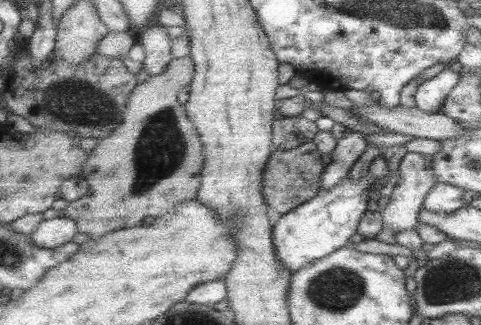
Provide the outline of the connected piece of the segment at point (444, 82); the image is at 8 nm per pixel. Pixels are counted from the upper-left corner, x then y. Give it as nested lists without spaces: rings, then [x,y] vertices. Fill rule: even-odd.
[[[447,65],[436,76],[422,82],[414,92],[416,107],[429,114],[440,113],[440,107],[444,105],[444,99],[454,89],[459,77],[459,72],[452,71],[450,65]]]

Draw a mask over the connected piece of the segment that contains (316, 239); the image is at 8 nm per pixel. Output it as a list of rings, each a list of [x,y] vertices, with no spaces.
[[[382,155],[370,164],[367,180],[342,180],[331,189],[320,191],[304,204],[299,204],[294,210],[283,214],[272,228],[272,241],[279,263],[294,274],[300,268],[349,245],[350,238],[356,234],[360,218],[368,211],[370,192],[379,184],[380,178],[389,176],[388,172],[387,162]]]

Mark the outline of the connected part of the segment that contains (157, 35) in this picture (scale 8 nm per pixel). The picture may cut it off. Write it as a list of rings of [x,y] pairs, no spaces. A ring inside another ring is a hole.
[[[153,22],[137,37],[144,49],[145,59],[143,60],[143,70],[148,76],[158,76],[173,59],[171,53],[171,40],[165,27],[158,22]]]

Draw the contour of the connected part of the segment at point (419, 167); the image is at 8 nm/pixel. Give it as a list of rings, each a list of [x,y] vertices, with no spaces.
[[[408,152],[398,166],[398,173],[401,176],[397,187],[389,194],[389,202],[380,209],[383,228],[388,228],[392,234],[398,235],[402,231],[418,228],[418,215],[423,209],[423,202],[426,194],[436,184],[432,171],[426,167],[429,158],[420,154]]]

